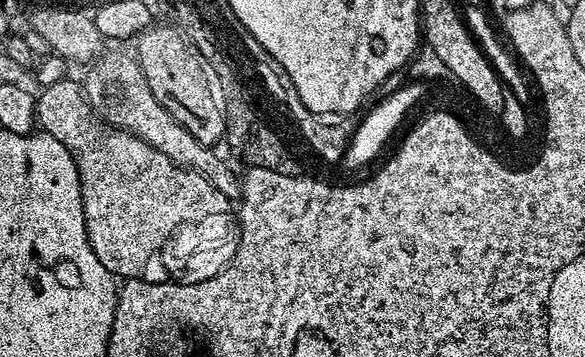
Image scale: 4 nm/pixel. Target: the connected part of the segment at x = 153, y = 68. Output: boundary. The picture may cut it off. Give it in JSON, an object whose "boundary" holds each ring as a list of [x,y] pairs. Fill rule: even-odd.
{"boundary":[[[145,29],[139,34],[134,52],[140,59],[140,66],[150,83],[150,91],[194,139],[203,145],[215,146],[216,141],[223,142],[226,134],[227,115],[226,104],[222,97],[222,84],[217,79],[205,61],[196,58],[195,50],[181,41],[176,33],[169,29],[158,29],[151,32]],[[140,41],[140,42],[139,42]]]}

